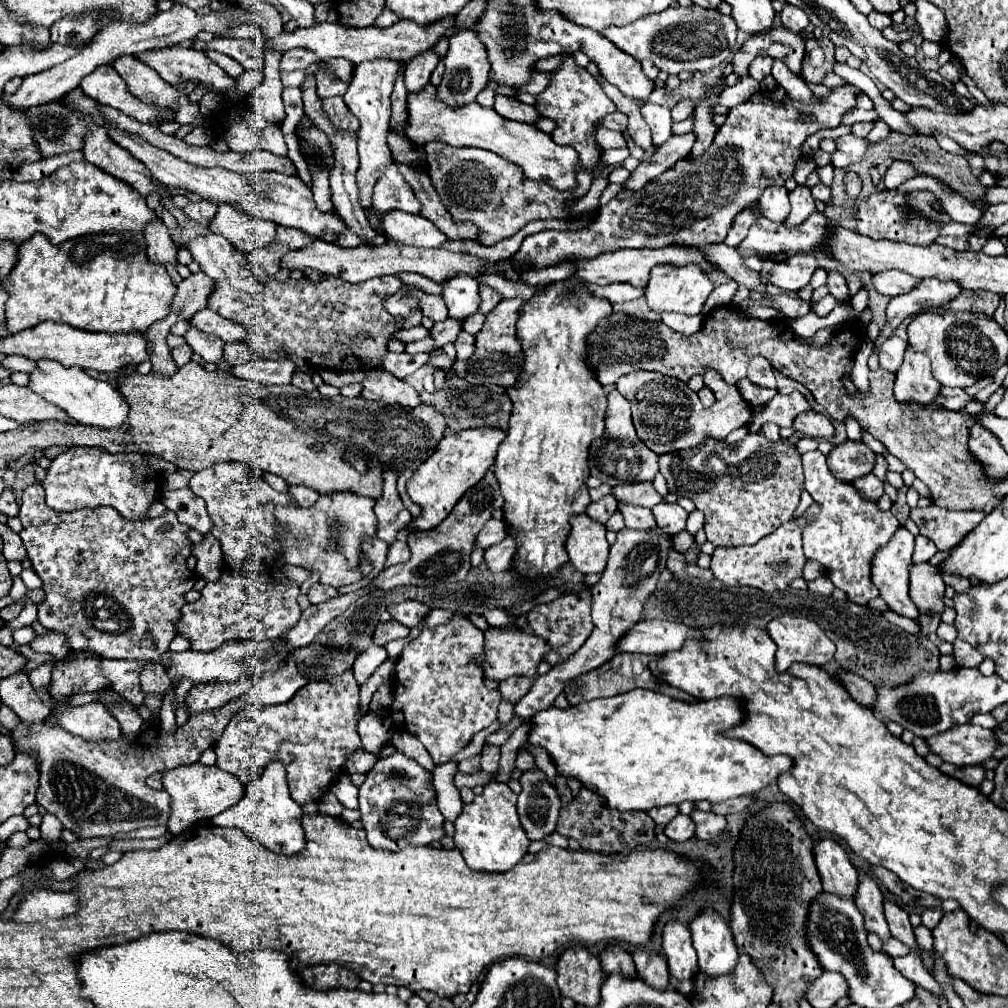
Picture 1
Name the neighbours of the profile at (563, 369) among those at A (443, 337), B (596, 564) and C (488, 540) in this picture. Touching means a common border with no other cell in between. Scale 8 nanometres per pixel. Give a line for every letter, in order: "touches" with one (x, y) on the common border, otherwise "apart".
A: apart
B: touches (569, 533)
C: touches (507, 526)

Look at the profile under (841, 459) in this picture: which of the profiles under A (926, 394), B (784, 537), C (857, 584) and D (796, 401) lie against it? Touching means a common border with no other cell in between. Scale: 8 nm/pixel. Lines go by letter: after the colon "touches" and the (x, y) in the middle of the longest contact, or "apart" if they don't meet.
A: apart
B: apart
C: touches (833, 475)
D: apart

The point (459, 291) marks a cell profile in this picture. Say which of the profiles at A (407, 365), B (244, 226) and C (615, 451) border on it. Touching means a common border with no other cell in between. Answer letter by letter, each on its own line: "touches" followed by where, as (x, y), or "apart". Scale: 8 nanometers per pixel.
A: apart
B: apart
C: apart

